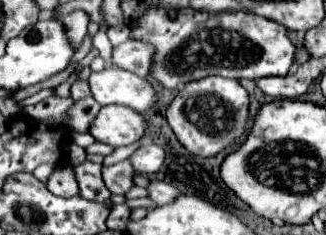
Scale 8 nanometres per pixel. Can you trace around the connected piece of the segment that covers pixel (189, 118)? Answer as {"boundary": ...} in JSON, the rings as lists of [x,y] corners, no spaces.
{"boundary":[[[206,77],[184,85],[184,89],[180,89],[176,99],[170,103],[166,115],[178,141],[192,155],[216,157],[246,135],[246,127],[250,121],[250,97],[238,81],[224,77]]]}

